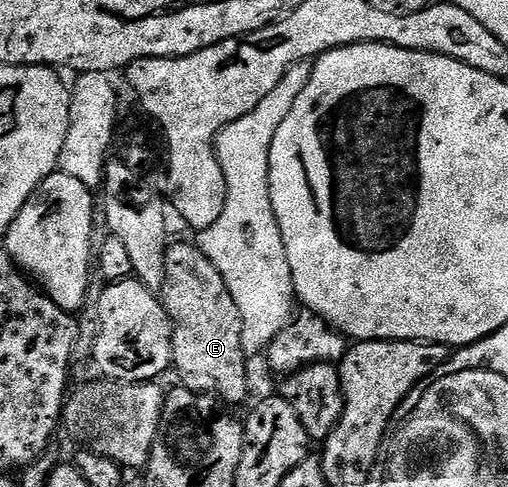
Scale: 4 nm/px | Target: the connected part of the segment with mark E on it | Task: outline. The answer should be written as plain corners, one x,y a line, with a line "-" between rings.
181,241
178,245
170,244
165,251
165,282
159,294
161,305
167,311
169,322
173,324
173,364
181,376
180,384
195,393
212,393
220,397
226,406
241,405
249,397
249,365
243,347
243,323
239,315
239,307
235,307
235,299
231,299
231,291
227,291
227,283
223,283
223,275
203,255
200,244

